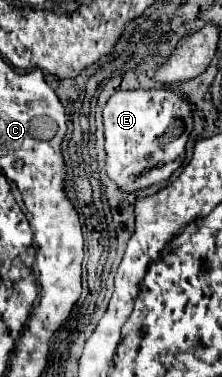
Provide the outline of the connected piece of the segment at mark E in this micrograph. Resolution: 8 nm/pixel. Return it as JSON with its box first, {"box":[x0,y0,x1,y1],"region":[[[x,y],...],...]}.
{"box":[104,88,192,192],"region":[[[160,88],[160,90],[124,90],[110,96],[104,106],[104,148],[106,148],[106,172],[126,192],[134,192],[152,184],[158,184],[182,164],[184,146],[192,132],[192,104],[180,90]]]}

